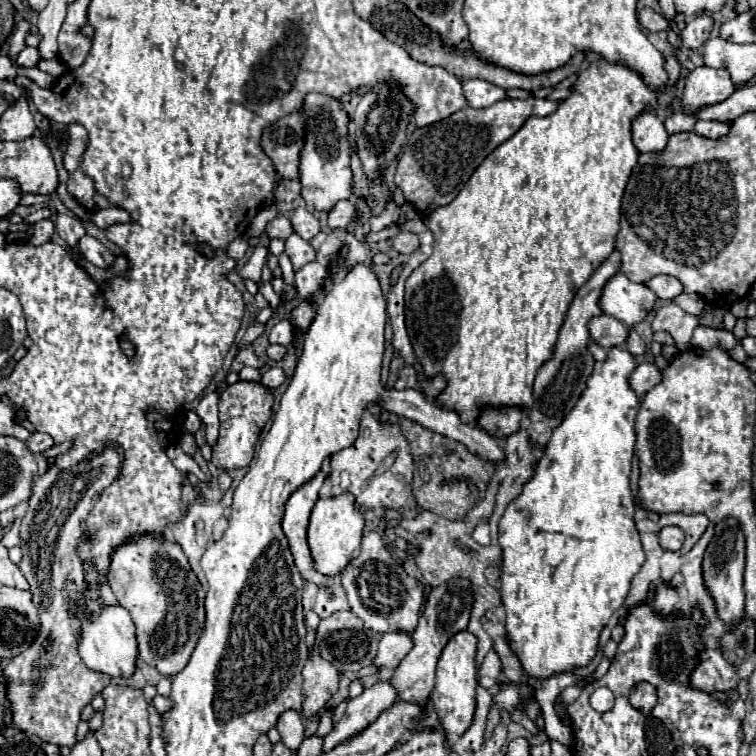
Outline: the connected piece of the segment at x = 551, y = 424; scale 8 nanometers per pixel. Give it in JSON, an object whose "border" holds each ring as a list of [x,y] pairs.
{"border":[[[614,249],[612,255],[592,273],[592,277],[586,281],[586,285],[582,285],[568,309],[568,315],[564,319],[564,325],[560,329],[558,335],[558,343],[556,343],[556,351],[554,357],[550,361],[546,361],[534,381],[534,407],[530,409],[530,427],[528,433],[532,437],[534,445],[544,447],[548,437],[552,435],[552,429],[556,429],[556,425],[560,425],[560,421],[564,419],[564,415],[568,413],[568,409],[572,409],[572,405],[576,403],[576,399],[580,397],[580,393],[584,391],[586,379],[592,373],[592,365],[594,365],[594,357],[588,353],[586,345],[590,341],[588,335],[588,321],[596,315],[602,313],[598,301],[602,295],[604,285],[608,283],[610,277],[614,277],[620,269],[620,251]]]}

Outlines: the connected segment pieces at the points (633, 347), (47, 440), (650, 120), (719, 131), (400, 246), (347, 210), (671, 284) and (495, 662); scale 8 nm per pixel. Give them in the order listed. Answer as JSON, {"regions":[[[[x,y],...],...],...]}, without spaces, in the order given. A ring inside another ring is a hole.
{"regions":[[[[630,329],[628,331],[628,339],[626,339],[626,349],[632,353],[632,355],[642,355],[644,351],[646,351],[646,345],[644,345],[644,341],[642,341],[642,337],[634,331],[634,329]]],[[[30,433],[30,437],[26,439],[26,447],[32,451],[32,453],[42,453],[46,449],[50,449],[54,445],[52,437],[48,437],[48,433]]],[[[642,111],[632,121],[632,141],[640,153],[660,151],[668,141],[664,123],[656,117],[654,111]]],[[[698,121],[694,131],[700,133],[702,137],[716,139],[716,137],[722,137],[730,131],[730,123],[728,121]]],[[[402,232],[392,238],[392,247],[398,253],[412,253],[420,246],[418,235],[410,232]]],[[[348,199],[346,201],[338,201],[334,205],[334,209],[328,213],[328,225],[332,229],[346,229],[352,223],[354,215],[356,215],[356,209],[354,209],[352,201],[348,201]]],[[[656,275],[656,277],[652,277],[646,285],[648,285],[660,299],[664,299],[664,301],[678,297],[678,295],[684,291],[682,283],[680,283],[676,277],[672,277],[672,275]]],[[[490,649],[488,655],[484,657],[482,665],[480,665],[480,685],[484,685],[486,689],[490,689],[500,679],[502,679],[502,663],[500,663],[498,653],[494,649]]]]}

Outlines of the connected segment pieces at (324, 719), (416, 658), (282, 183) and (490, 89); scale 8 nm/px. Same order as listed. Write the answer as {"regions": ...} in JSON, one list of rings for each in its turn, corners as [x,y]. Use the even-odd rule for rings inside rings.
{"regions":[[[[326,709],[326,711],[322,713],[322,717],[320,717],[320,725],[318,725],[318,731],[316,731],[316,735],[320,735],[320,737],[326,737],[326,735],[332,731],[332,727],[334,727],[334,723],[332,723],[332,717],[334,717],[334,711],[332,711],[332,709]]],[[[452,579],[440,587],[434,587],[432,593],[428,595],[424,613],[420,617],[418,623],[418,631],[412,633],[412,643],[414,647],[410,649],[410,653],[400,661],[400,665],[396,667],[394,675],[388,679],[388,683],[396,689],[398,693],[398,701],[408,701],[408,703],[416,703],[422,707],[422,717],[414,721],[414,727],[410,729],[410,733],[416,731],[432,731],[434,727],[426,725],[428,719],[428,701],[430,701],[430,693],[434,687],[434,673],[436,673],[436,663],[438,657],[442,653],[442,649],[446,647],[446,643],[458,633],[464,631],[470,619],[470,609],[472,609],[472,589],[468,585],[468,581],[464,579]]],[[[280,179],[274,191],[274,201],[294,201],[300,195],[300,181]]],[[[472,79],[472,81],[462,81],[462,85],[464,85],[464,95],[468,99],[468,105],[474,109],[490,107],[500,99],[508,99],[504,89],[488,83],[488,81]]]]}

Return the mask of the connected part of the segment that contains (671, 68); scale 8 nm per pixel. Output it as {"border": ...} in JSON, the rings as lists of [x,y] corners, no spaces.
{"border":[[[666,57],[666,71],[668,71],[668,75],[670,75],[670,87],[674,87],[676,85],[676,81],[678,81],[678,75],[680,75],[680,63],[676,61],[676,57]]]}

